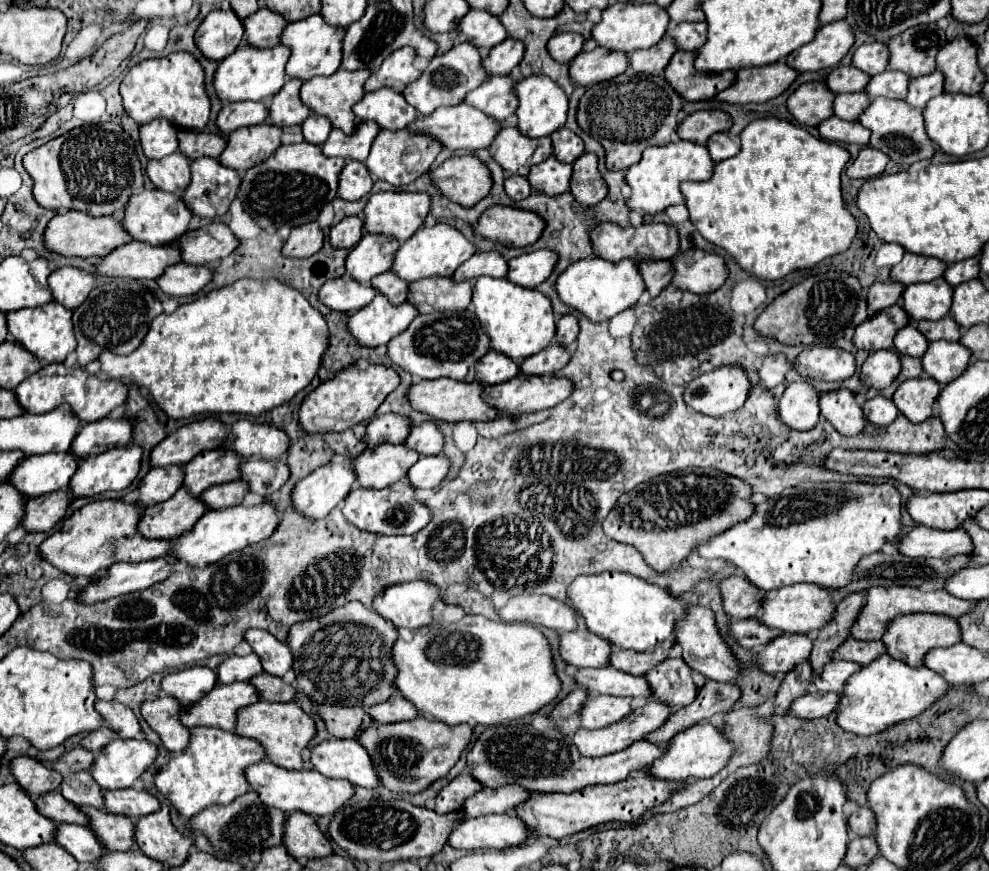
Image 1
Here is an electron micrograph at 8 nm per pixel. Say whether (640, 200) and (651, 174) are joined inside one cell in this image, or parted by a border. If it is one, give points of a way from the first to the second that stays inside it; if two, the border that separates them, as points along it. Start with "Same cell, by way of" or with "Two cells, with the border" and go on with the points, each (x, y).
Same cell, by way of (647, 201)

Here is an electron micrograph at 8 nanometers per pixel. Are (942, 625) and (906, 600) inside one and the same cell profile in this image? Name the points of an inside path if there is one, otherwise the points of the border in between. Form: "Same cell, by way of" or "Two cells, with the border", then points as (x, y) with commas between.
Two cells, with the border (880, 639), (884, 635), (887, 623), (902, 614), (941, 614), (956, 619)

